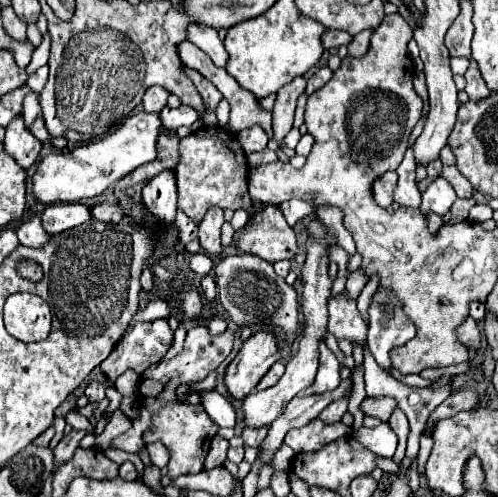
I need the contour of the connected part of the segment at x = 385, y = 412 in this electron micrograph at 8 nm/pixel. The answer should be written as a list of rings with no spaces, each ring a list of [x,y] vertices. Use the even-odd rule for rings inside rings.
[[[365,397],[361,403],[361,411],[363,415],[371,415],[371,417],[379,417],[381,421],[387,421],[395,405],[397,403],[391,397]]]

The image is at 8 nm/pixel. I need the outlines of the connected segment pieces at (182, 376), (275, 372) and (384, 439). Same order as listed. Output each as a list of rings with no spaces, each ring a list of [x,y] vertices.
[[[197,325],[193,329],[187,331],[187,339],[183,345],[183,351],[169,359],[169,361],[161,361],[151,365],[141,379],[139,391],[141,391],[141,407],[149,409],[151,413],[155,413],[155,421],[153,425],[145,431],[143,439],[147,443],[151,441],[161,441],[169,453],[169,477],[175,479],[177,475],[187,475],[187,473],[199,473],[203,469],[203,461],[209,453],[209,445],[211,439],[217,433],[217,425],[209,419],[209,415],[205,413],[205,409],[201,405],[189,405],[189,403],[179,403],[175,389],[179,385],[189,385],[189,383],[197,383],[201,379],[205,379],[211,371],[215,371],[219,367],[219,363],[231,353],[233,349],[233,331],[225,331],[217,337],[211,337],[207,331],[207,325]]]
[[[277,361],[267,373],[265,373],[265,377],[259,381],[259,385],[257,385],[257,391],[261,391],[261,389],[267,389],[267,387],[273,387],[279,379],[281,379],[281,375],[283,375],[283,371],[285,371],[285,363],[281,363],[281,361]]]
[[[381,423],[375,429],[359,429],[355,439],[381,457],[393,457],[397,449],[397,435],[393,435],[393,429],[387,423]]]

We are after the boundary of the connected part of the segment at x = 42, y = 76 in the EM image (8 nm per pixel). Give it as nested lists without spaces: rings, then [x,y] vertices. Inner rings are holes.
[[[45,65],[45,67],[37,69],[37,71],[27,79],[27,85],[31,87],[33,93],[41,93],[41,91],[43,91],[43,87],[45,87],[45,83],[47,83],[47,75],[49,75],[49,67]]]

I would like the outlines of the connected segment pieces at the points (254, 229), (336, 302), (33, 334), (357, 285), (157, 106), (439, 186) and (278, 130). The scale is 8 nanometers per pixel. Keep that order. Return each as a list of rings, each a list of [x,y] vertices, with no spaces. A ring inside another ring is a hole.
[[[277,205],[263,207],[255,213],[255,223],[243,233],[239,245],[243,253],[255,253],[269,263],[281,259],[295,259],[297,255],[297,235],[287,225],[283,213]]]
[[[345,293],[329,301],[329,325],[327,329],[337,337],[345,337],[349,341],[357,341],[365,345],[367,327],[355,307],[355,301],[349,301]]]
[[[15,293],[5,302],[5,327],[21,341],[43,341],[51,331],[51,311],[31,293]]]
[[[357,269],[355,273],[351,273],[351,275],[349,275],[345,293],[347,293],[347,297],[349,297],[349,299],[357,299],[357,297],[359,297],[359,293],[363,291],[363,287],[365,287],[365,277],[363,277],[363,275],[361,275],[361,271]]]
[[[149,87],[143,95],[143,107],[147,113],[159,113],[167,105],[169,93],[163,87]]]
[[[437,177],[429,187],[427,191],[423,193],[423,203],[421,203],[421,213],[427,213],[427,211],[433,211],[437,215],[445,215],[451,205],[455,203],[457,199],[457,193],[453,189],[453,185],[445,179],[445,177]]]
[[[297,77],[293,79],[289,85],[285,85],[279,93],[277,93],[277,101],[273,107],[273,131],[275,131],[274,140],[279,143],[281,150],[289,157],[295,156],[294,149],[283,145],[283,137],[291,131],[293,127],[293,115],[295,115],[295,105],[297,105],[297,97],[305,91],[307,79],[305,77]]]

